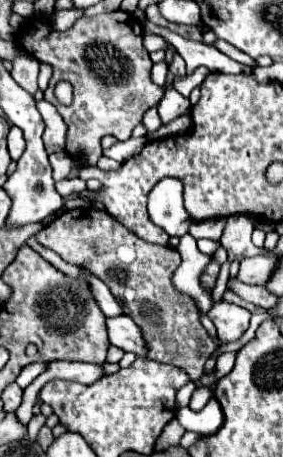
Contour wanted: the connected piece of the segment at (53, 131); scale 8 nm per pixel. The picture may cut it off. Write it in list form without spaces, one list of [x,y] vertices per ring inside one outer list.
[[[40,99],[36,101],[36,107],[44,119],[46,131],[44,131],[44,145],[48,153],[54,151],[62,151],[64,149],[64,137],[66,137],[66,125],[60,117],[60,113],[56,111],[56,107],[52,107],[48,101]]]

